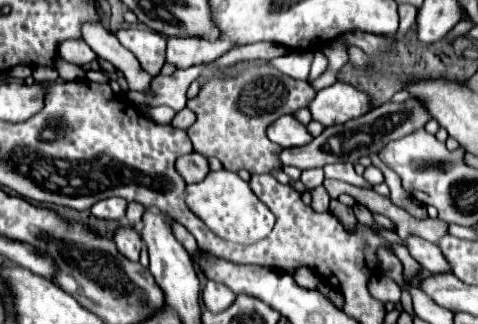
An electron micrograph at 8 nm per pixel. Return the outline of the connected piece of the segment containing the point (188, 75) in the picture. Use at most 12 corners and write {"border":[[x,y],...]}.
{"border":[[203,66],[153,78],[153,96],[127,92],[135,104],[187,106],[185,92]]}

